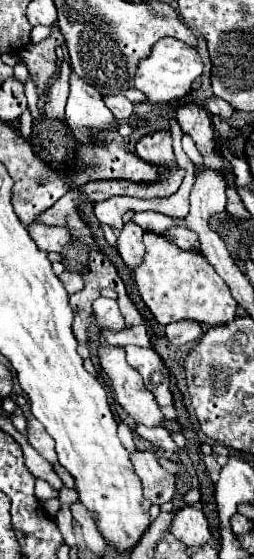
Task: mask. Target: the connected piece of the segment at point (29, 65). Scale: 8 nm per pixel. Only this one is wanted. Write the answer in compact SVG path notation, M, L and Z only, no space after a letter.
M58 27L52 29L52 35L38 43L38 45L26 45L20 51L20 57L32 77L32 81L36 83L38 95L46 93L48 83L52 77L58 75L58 59L54 53L54 47L62 45L62 35L58 35Z

